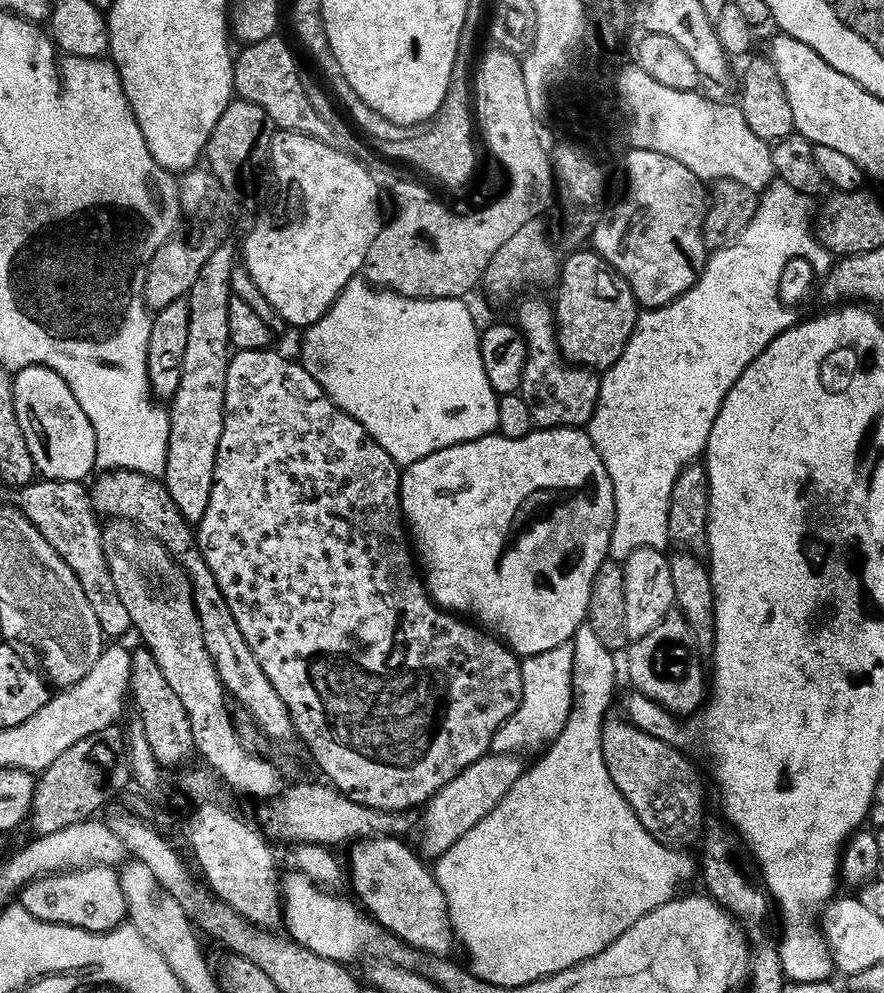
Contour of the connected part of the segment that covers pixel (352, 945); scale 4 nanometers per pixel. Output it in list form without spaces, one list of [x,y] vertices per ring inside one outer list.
[[[298,871],[289,873],[282,880],[282,924],[285,929],[288,927],[287,935],[291,939],[306,950],[345,966],[351,965],[351,960],[375,950],[376,943],[382,937],[379,924],[366,917],[351,899],[331,896],[328,893],[331,891],[322,890],[321,885]]]

